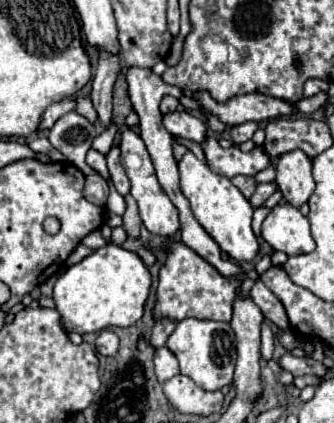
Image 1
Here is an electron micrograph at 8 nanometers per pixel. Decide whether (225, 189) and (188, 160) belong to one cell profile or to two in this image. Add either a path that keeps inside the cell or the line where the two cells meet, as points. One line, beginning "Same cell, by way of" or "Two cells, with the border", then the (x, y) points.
Same cell, by way of (215, 197)

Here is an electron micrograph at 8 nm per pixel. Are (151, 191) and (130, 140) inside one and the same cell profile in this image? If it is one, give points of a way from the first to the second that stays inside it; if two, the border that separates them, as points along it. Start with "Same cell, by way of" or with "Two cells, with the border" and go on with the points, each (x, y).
Same cell, by way of (145, 183), (143, 172), (145, 159)

